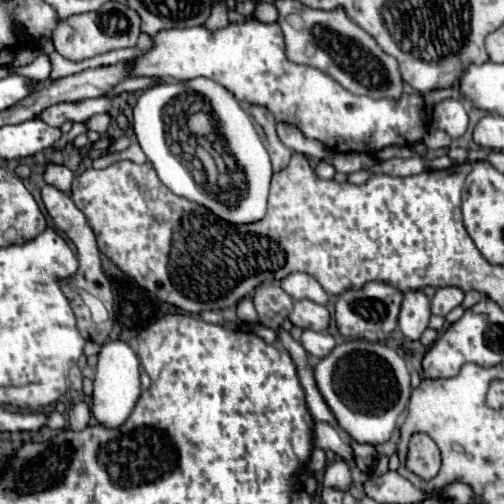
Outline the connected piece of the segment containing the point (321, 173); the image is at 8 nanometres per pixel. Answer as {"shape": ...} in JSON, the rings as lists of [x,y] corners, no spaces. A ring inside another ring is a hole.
{"shape":[[[320,160],[318,166],[314,168],[314,172],[316,172],[316,176],[322,178],[322,180],[332,180],[334,174],[336,174],[336,170],[334,170],[326,160]]]}

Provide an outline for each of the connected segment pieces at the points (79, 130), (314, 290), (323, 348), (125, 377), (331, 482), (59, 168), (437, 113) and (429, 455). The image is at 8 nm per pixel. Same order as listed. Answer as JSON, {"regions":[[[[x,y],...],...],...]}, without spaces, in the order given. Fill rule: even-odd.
{"regions":[[[[73,123],[72,129],[68,133],[63,134],[61,138],[54,143],[53,147],[56,149],[62,149],[68,144],[68,142],[74,140],[76,136],[86,132],[87,128],[83,123]]],[[[294,272],[294,274],[288,274],[284,280],[282,280],[282,288],[284,292],[288,292],[294,300],[302,300],[302,298],[308,298],[316,304],[326,304],[328,302],[328,294],[324,292],[324,288],[318,284],[318,280],[310,274],[304,274],[304,272]]],[[[304,330],[300,342],[297,342],[304,350],[312,356],[324,358],[328,356],[328,352],[332,352],[332,348],[336,346],[334,338],[328,332],[316,332],[316,330]]],[[[122,340],[106,342],[98,354],[98,366],[96,366],[96,378],[94,378],[94,394],[92,394],[94,418],[108,428],[118,428],[134,410],[140,394],[142,394],[140,360],[136,352]]],[[[336,460],[336,462],[328,464],[322,484],[330,486],[330,488],[348,490],[350,488],[350,468],[348,468],[348,464],[344,460]]],[[[48,164],[46,170],[44,170],[44,180],[64,192],[70,192],[70,186],[72,186],[72,180],[74,180],[74,174],[70,172],[70,168],[62,166],[62,164]]],[[[446,98],[434,106],[430,124],[434,128],[446,130],[452,138],[458,138],[466,132],[468,128],[468,112],[460,100]]],[[[426,434],[412,436],[406,466],[424,480],[430,480],[432,476],[436,476],[436,472],[440,470],[440,450],[436,448],[430,436]]]]}

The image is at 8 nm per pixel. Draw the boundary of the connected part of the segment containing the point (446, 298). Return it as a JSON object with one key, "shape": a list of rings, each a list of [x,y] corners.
{"shape":[[[454,286],[438,288],[432,298],[432,314],[444,318],[452,308],[460,306],[462,300],[464,300],[464,292],[460,288],[454,288]]]}

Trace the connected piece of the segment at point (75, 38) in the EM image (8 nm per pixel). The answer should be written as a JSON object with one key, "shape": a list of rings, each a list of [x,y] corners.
{"shape":[[[108,2],[108,10],[84,12],[78,16],[64,18],[52,34],[52,42],[56,52],[72,62],[80,62],[92,58],[96,54],[104,54],[116,48],[130,48],[136,44],[140,36],[140,16],[136,10],[128,8],[122,2]]]}

